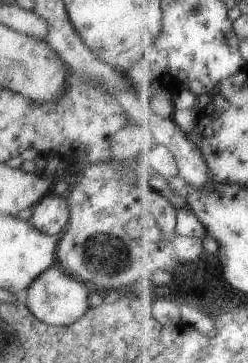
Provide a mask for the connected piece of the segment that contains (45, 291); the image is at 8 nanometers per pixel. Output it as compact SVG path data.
M53 265L51 268L47 268L41 276L37 276L33 280L33 284L27 288L25 304L27 304L29 312L39 320L51 326L69 326L89 309L87 297L91 289L88 284L77 280L73 275L61 272L56 265Z

